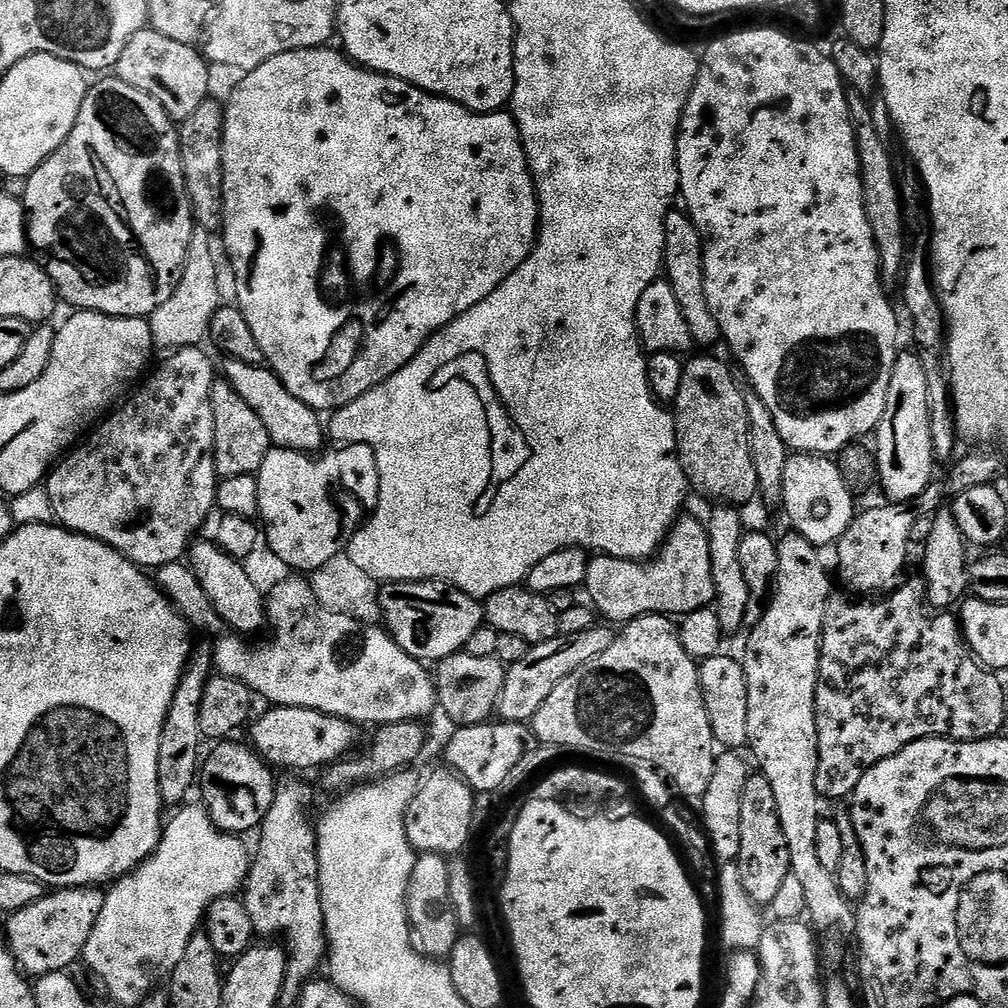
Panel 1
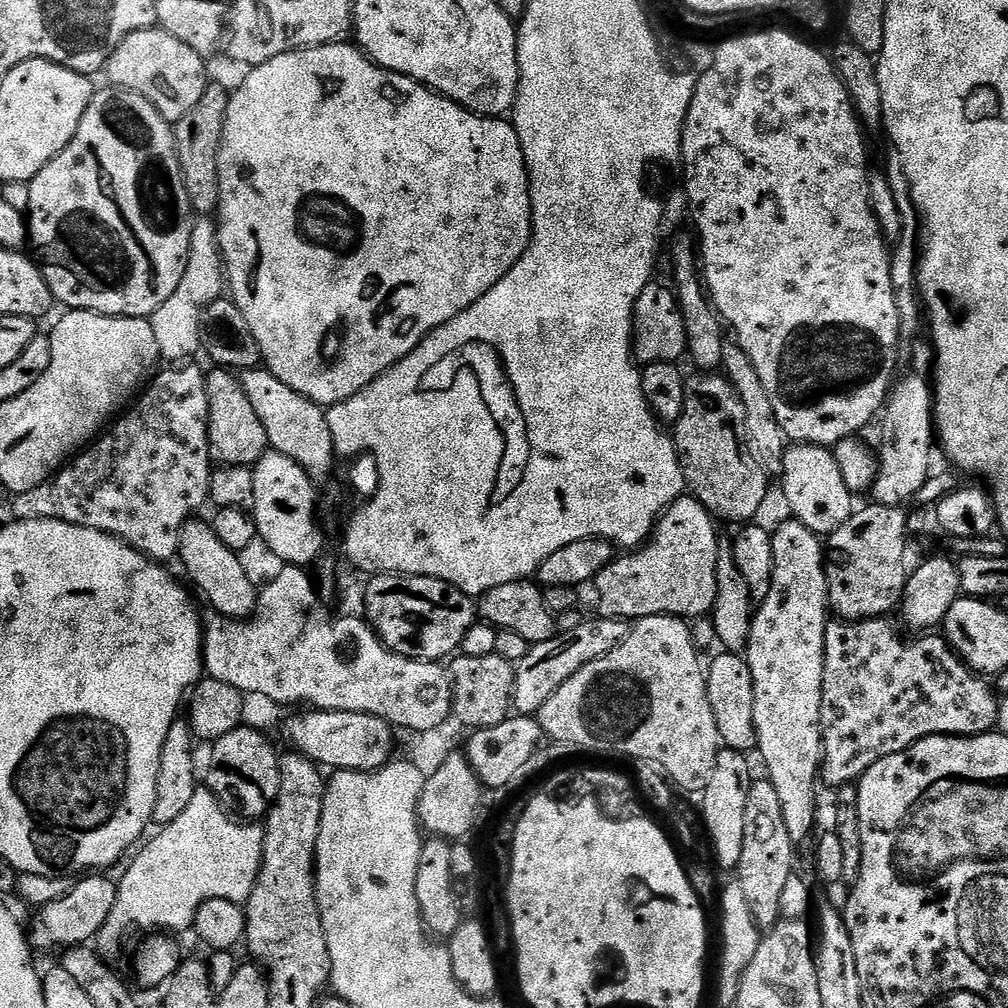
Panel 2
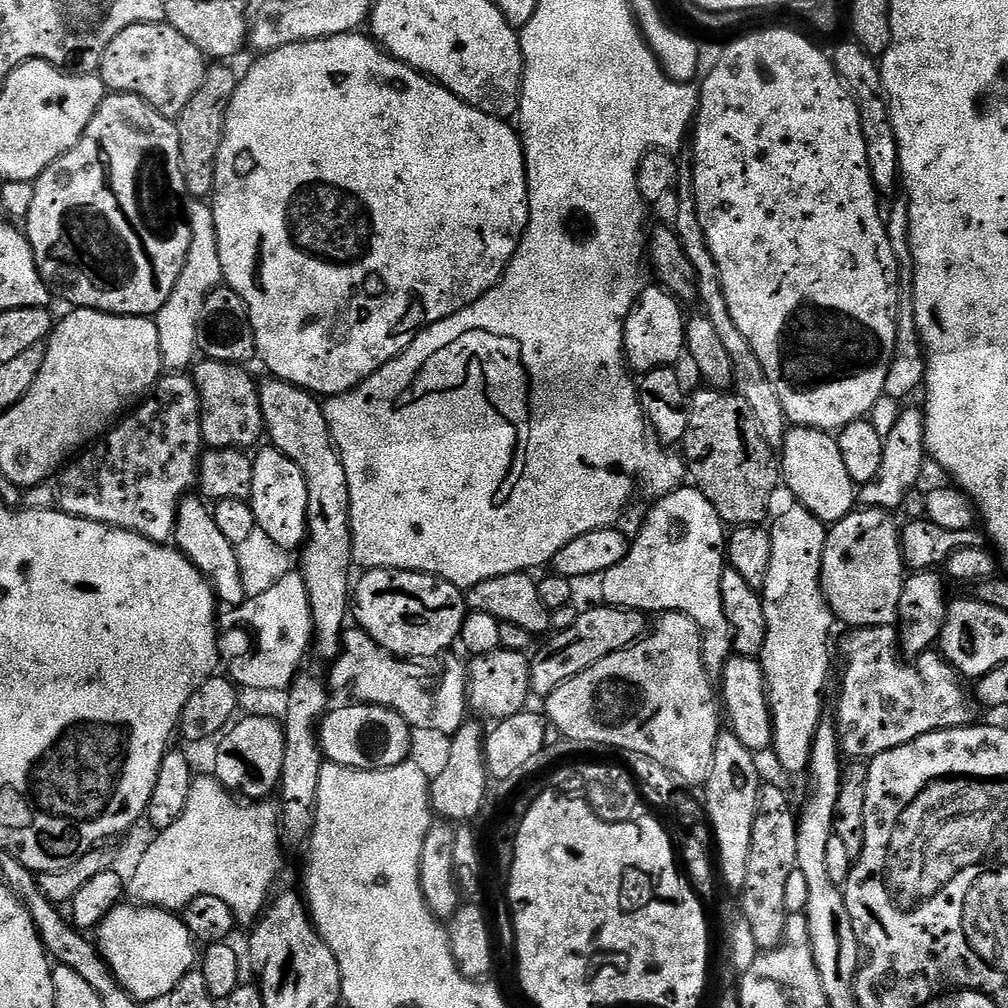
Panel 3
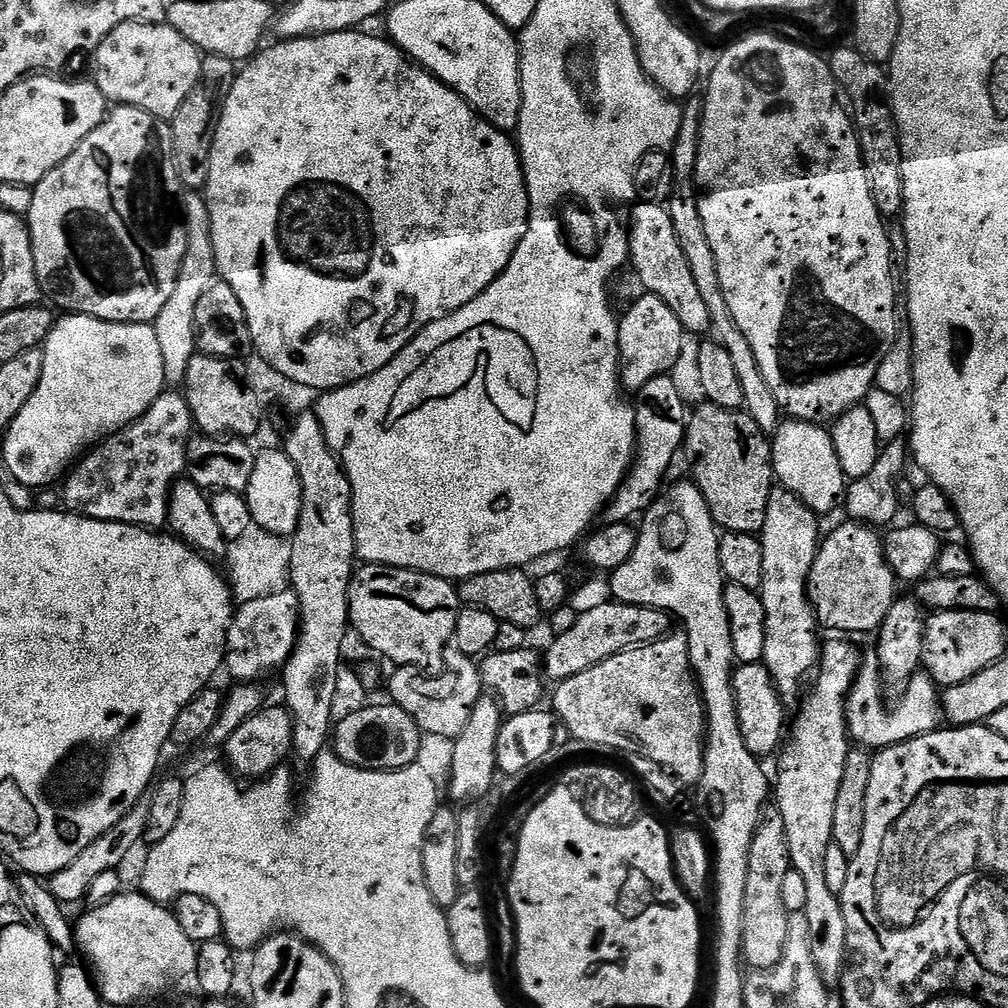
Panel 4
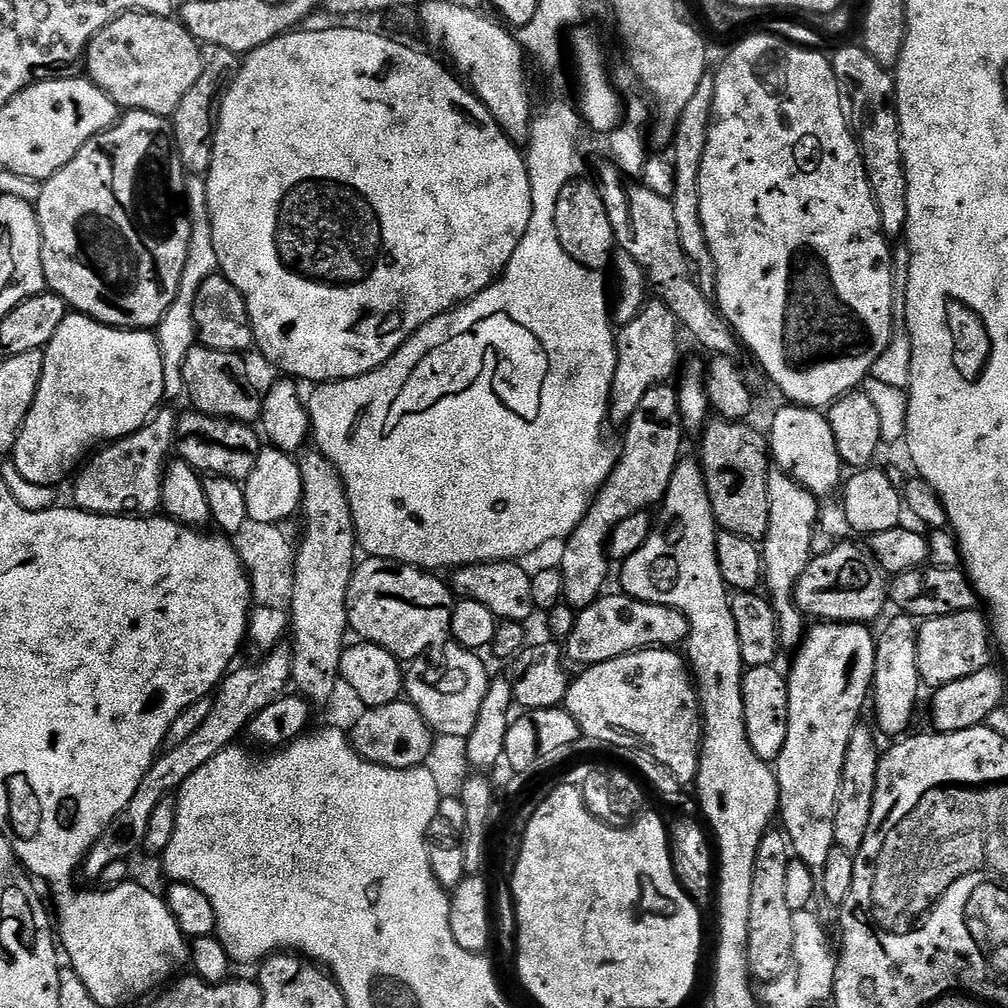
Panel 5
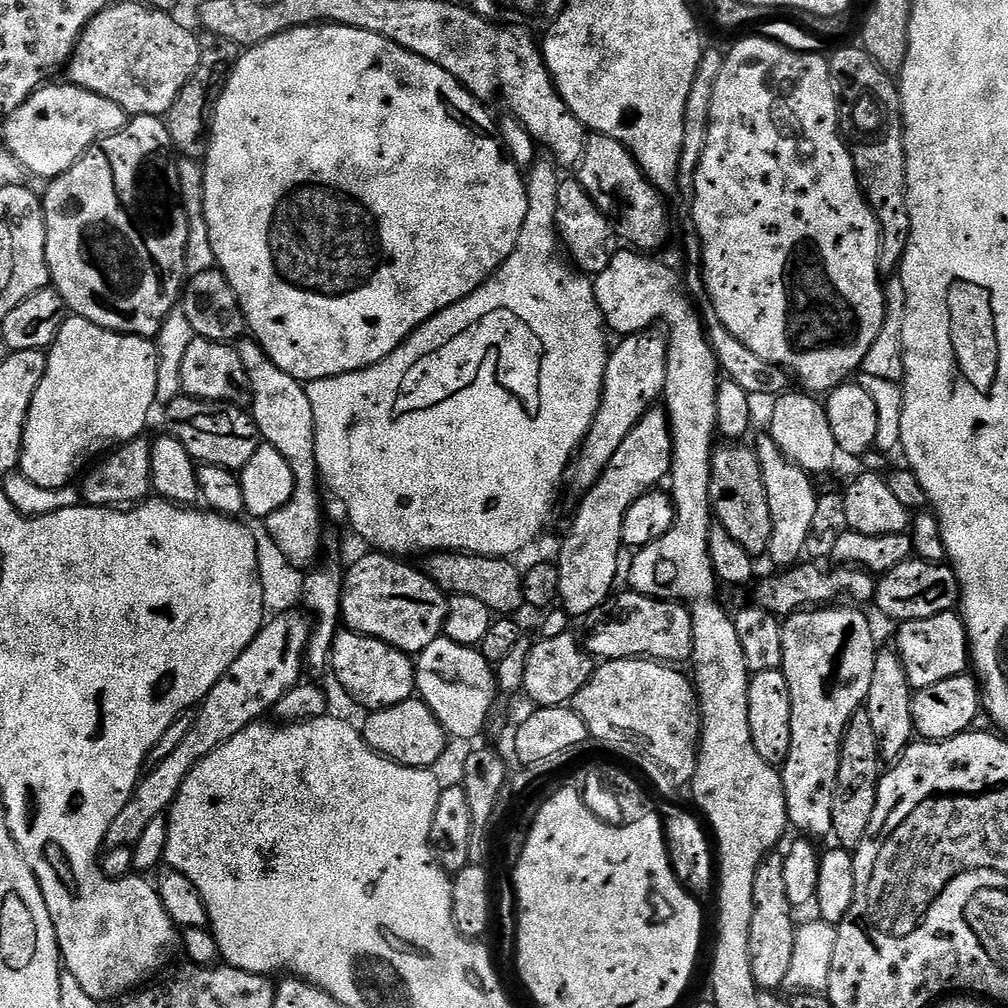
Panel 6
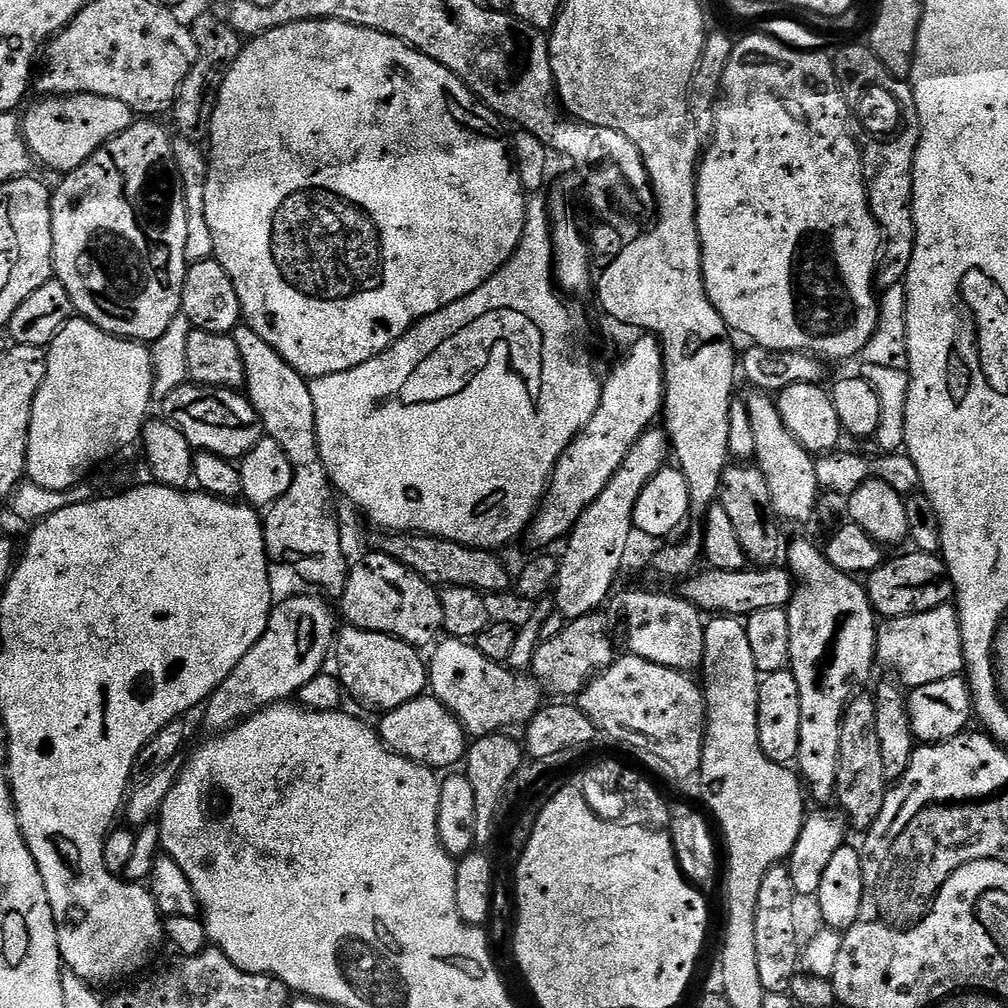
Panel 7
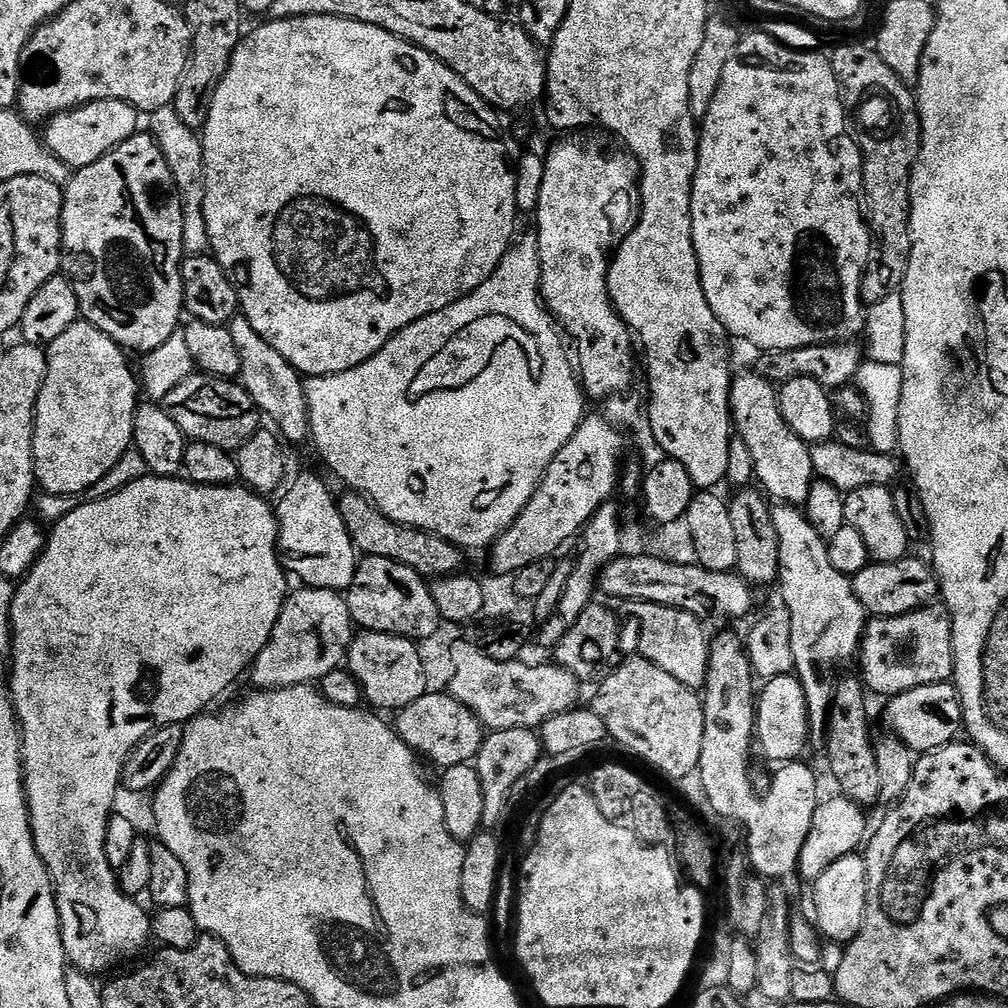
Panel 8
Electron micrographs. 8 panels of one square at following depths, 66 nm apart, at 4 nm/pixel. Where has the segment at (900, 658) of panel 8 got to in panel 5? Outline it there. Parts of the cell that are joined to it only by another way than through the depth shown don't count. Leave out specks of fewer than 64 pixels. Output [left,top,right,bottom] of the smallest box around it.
[918,610,994,690]

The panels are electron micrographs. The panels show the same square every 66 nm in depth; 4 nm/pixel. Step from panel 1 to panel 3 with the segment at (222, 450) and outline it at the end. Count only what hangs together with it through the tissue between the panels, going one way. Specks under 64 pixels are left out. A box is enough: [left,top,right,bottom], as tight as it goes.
[194,359,266,450]

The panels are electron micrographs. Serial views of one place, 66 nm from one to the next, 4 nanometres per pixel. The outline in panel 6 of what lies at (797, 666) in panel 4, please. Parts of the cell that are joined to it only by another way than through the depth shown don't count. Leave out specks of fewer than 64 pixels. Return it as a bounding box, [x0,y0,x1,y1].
[754,435,818,566]

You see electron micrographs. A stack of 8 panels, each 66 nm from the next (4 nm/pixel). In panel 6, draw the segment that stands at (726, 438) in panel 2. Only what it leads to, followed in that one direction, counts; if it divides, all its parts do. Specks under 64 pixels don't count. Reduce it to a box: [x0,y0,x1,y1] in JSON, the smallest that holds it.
[710,442,772,558]

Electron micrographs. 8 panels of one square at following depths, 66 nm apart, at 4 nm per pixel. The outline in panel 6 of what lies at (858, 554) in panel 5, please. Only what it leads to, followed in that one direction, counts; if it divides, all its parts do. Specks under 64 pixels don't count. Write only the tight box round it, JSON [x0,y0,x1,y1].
[755,562,876,618]

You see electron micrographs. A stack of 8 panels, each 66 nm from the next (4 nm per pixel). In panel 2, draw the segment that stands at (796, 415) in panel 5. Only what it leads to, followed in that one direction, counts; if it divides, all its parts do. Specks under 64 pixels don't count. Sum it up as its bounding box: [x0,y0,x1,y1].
[782,443,854,534]

